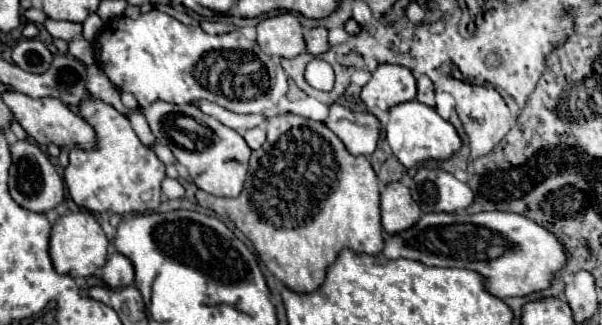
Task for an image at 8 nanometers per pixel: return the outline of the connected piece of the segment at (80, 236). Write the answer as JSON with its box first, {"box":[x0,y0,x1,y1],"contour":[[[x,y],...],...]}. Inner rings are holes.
{"box":[50,212,108,278],"contour":[[[68,212],[56,220],[50,234],[50,256],[56,272],[70,274],[72,278],[94,276],[104,264],[108,254],[108,238],[98,224],[96,216],[90,212]]]}

